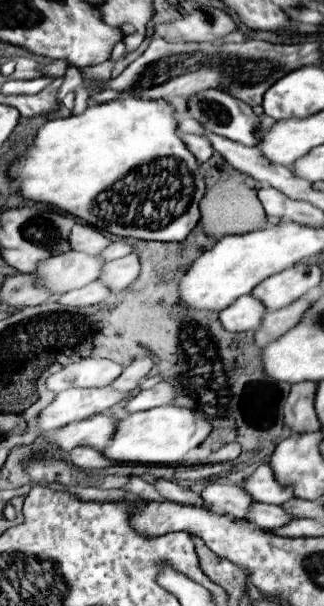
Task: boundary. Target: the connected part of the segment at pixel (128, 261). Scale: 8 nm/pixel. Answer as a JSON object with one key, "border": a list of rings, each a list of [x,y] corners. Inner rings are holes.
{"border":[[[129,254],[117,260],[111,260],[105,266],[105,272],[101,276],[101,280],[111,288],[111,290],[121,290],[127,288],[139,274],[141,266],[139,266],[139,254]]]}

